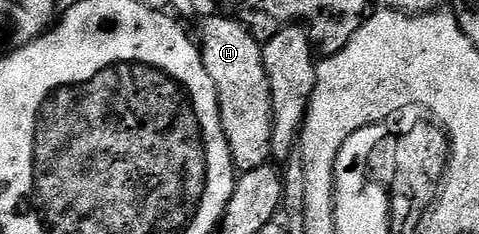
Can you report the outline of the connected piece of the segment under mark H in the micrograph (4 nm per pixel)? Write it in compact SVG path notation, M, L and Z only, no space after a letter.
M231 16L231 18L207 18L203 22L203 42L201 38L201 49L203 52L203 63L205 68L209 72L209 76L213 80L213 84L217 88L219 93L219 107L223 110L223 131L227 137L227 143L229 144L229 152L231 153L231 159L235 165L236 171L242 172L244 170L252 170L253 168L261 168L268 165L271 158L271 137L273 136L273 118L275 112L271 107L271 89L269 88L269 76L265 72L265 60L263 59L263 46L260 39L256 38L238 17Z

